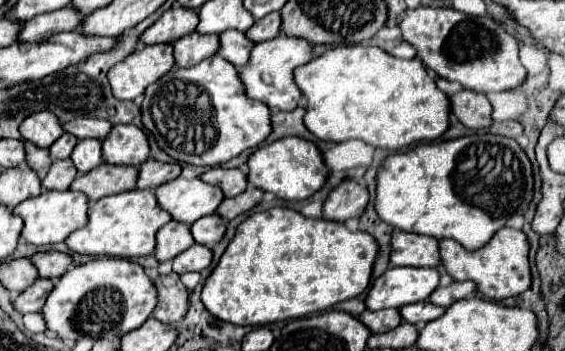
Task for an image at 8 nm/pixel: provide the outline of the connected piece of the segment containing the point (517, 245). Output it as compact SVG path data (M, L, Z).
M501 228L497 234L479 250L465 250L463 246L457 246L453 240L441 240L439 242L439 254L441 254L441 270L449 274L453 280L463 282L471 280L477 284L477 290L491 298L491 300L503 300L509 296L517 296L525 292L531 286L531 270L529 270L529 244L527 236L521 230L513 228Z

